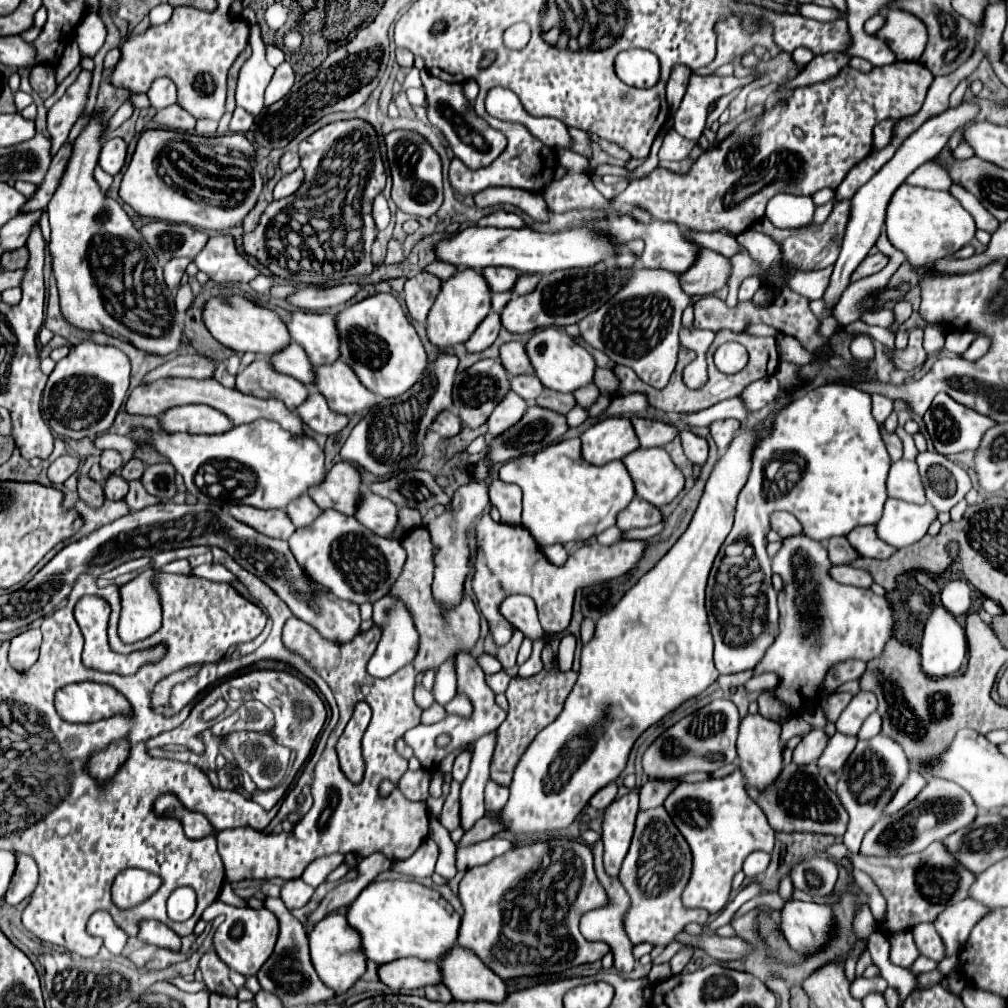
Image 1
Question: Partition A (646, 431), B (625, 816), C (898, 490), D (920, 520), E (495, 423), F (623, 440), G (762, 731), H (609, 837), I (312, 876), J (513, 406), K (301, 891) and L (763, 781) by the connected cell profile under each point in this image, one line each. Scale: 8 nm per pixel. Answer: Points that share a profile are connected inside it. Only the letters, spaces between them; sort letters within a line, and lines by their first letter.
A
B H
C
D
E J
F
G L
I
K

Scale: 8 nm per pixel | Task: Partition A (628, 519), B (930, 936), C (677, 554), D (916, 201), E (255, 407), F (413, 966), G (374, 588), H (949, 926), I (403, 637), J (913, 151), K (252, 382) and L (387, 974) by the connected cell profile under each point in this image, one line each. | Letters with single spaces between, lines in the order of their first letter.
A
B
C
D
E
F L
G
H
I
J
K

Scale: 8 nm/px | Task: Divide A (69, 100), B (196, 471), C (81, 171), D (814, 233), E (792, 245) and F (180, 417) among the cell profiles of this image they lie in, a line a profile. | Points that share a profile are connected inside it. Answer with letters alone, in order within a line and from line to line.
A
B
C
D E
F

